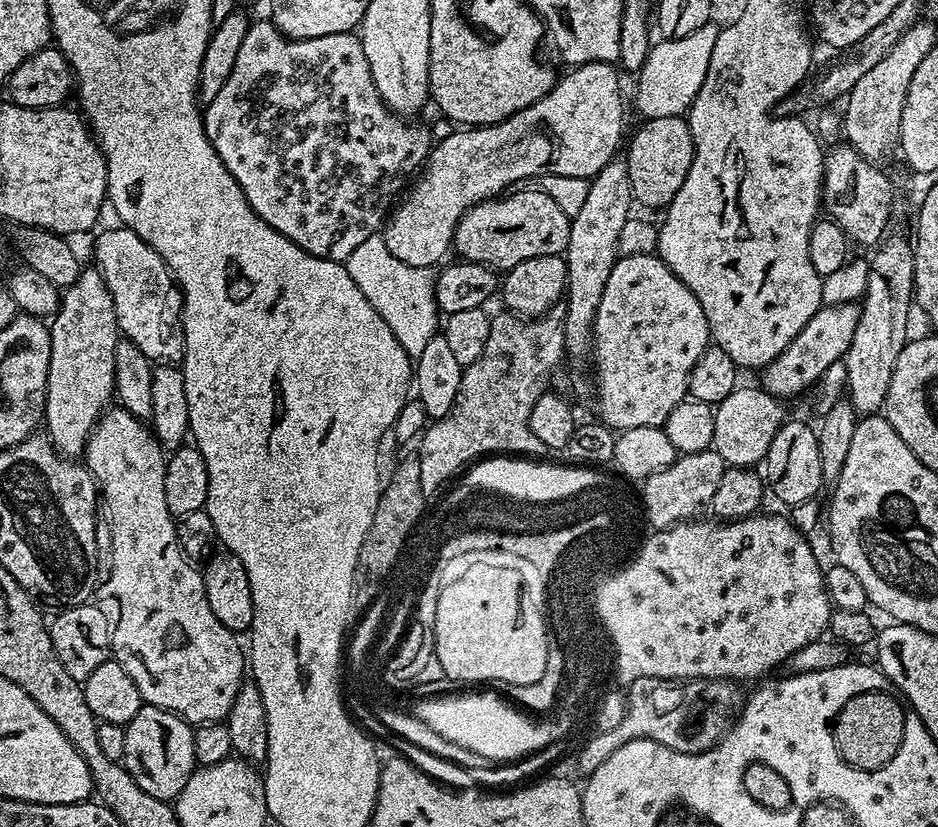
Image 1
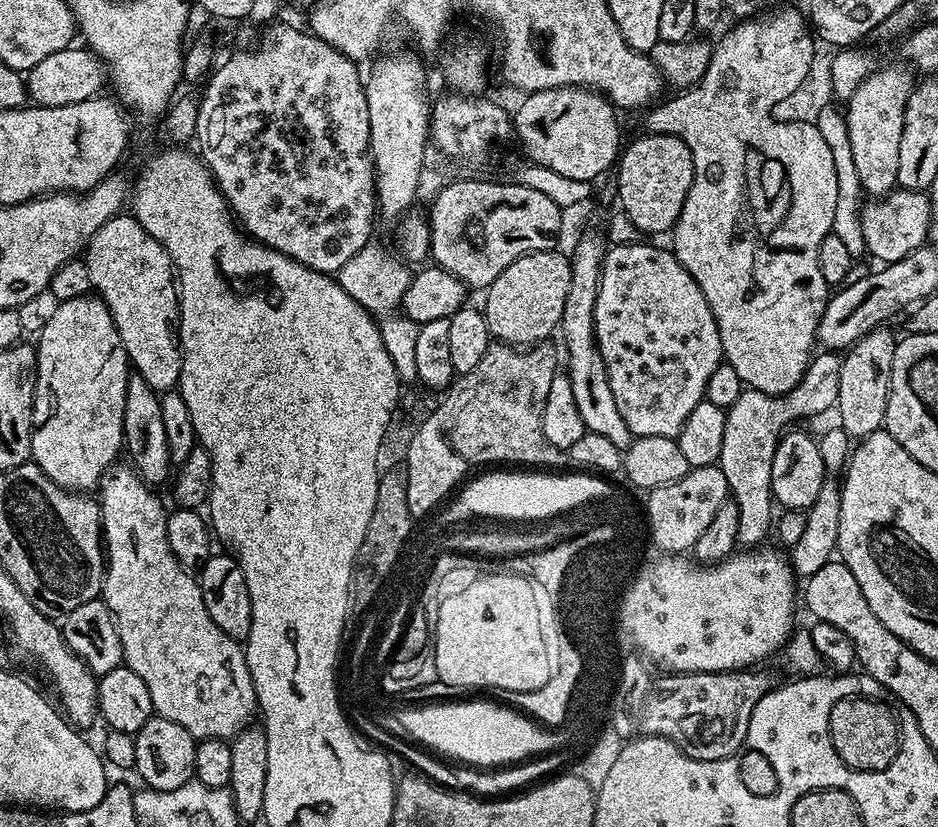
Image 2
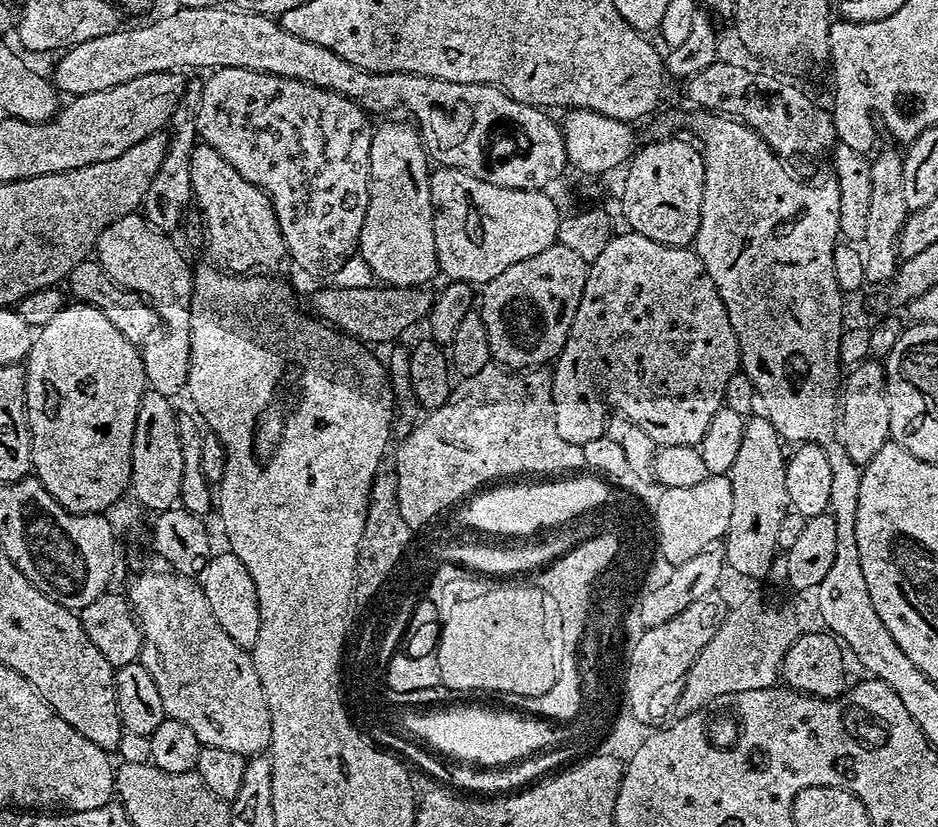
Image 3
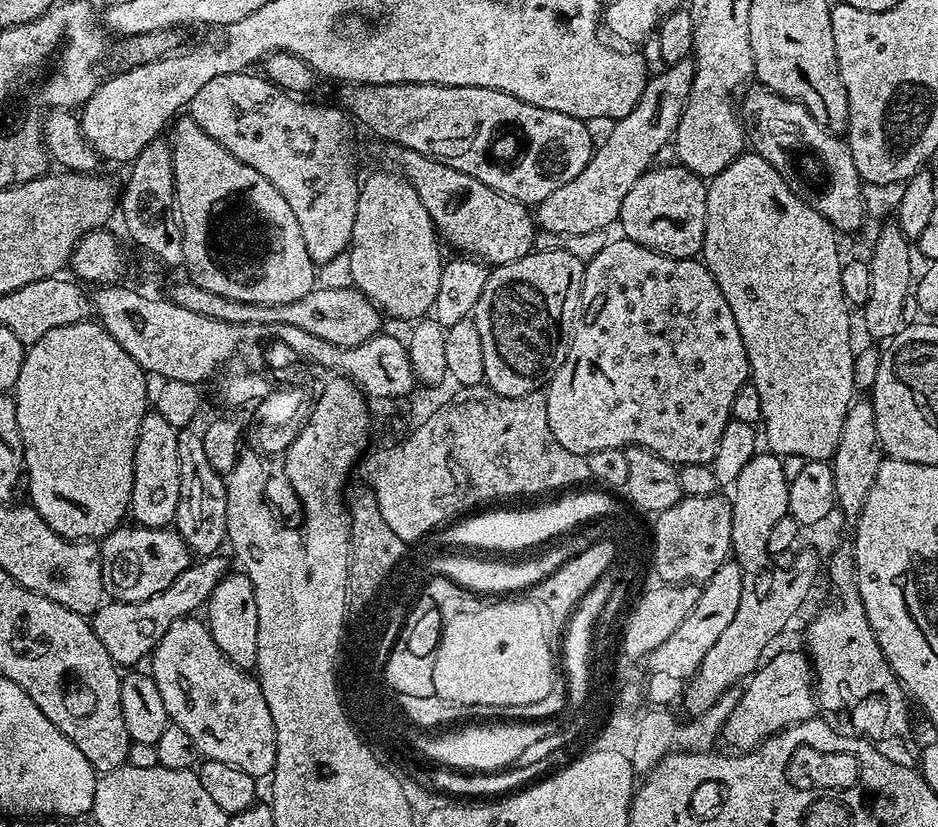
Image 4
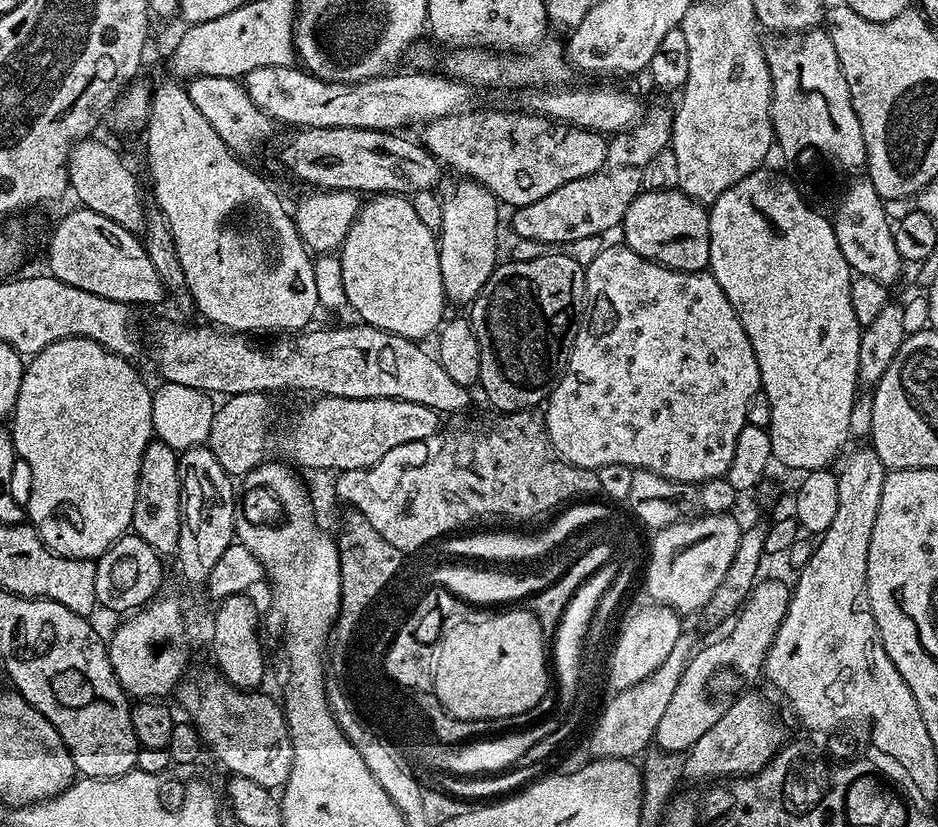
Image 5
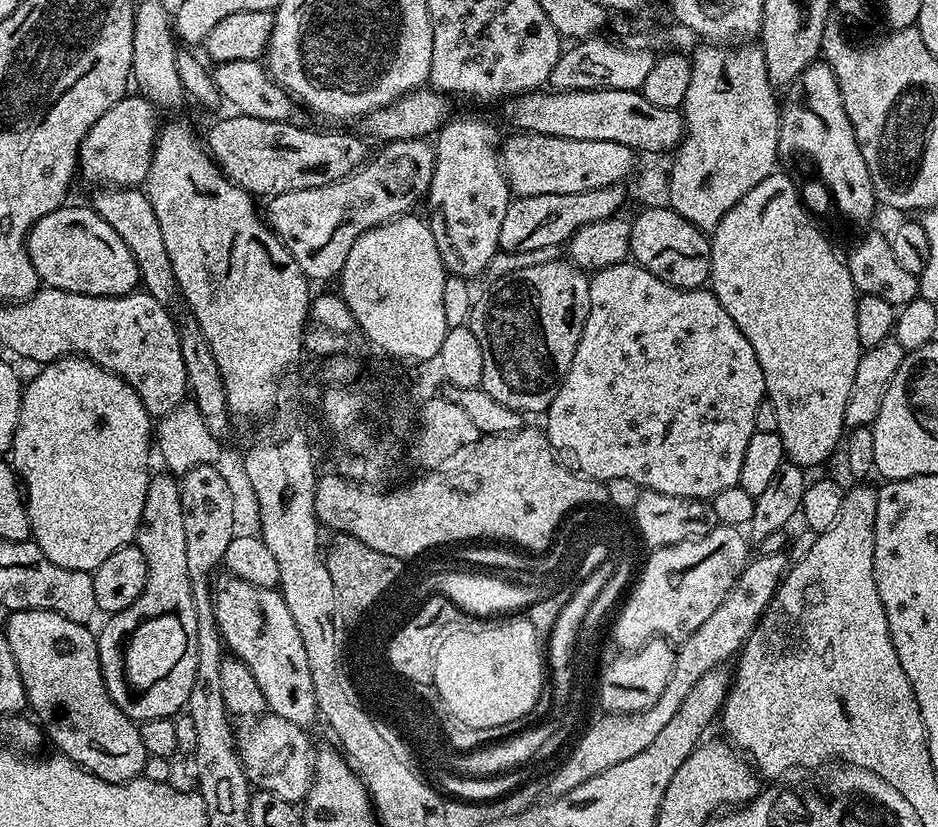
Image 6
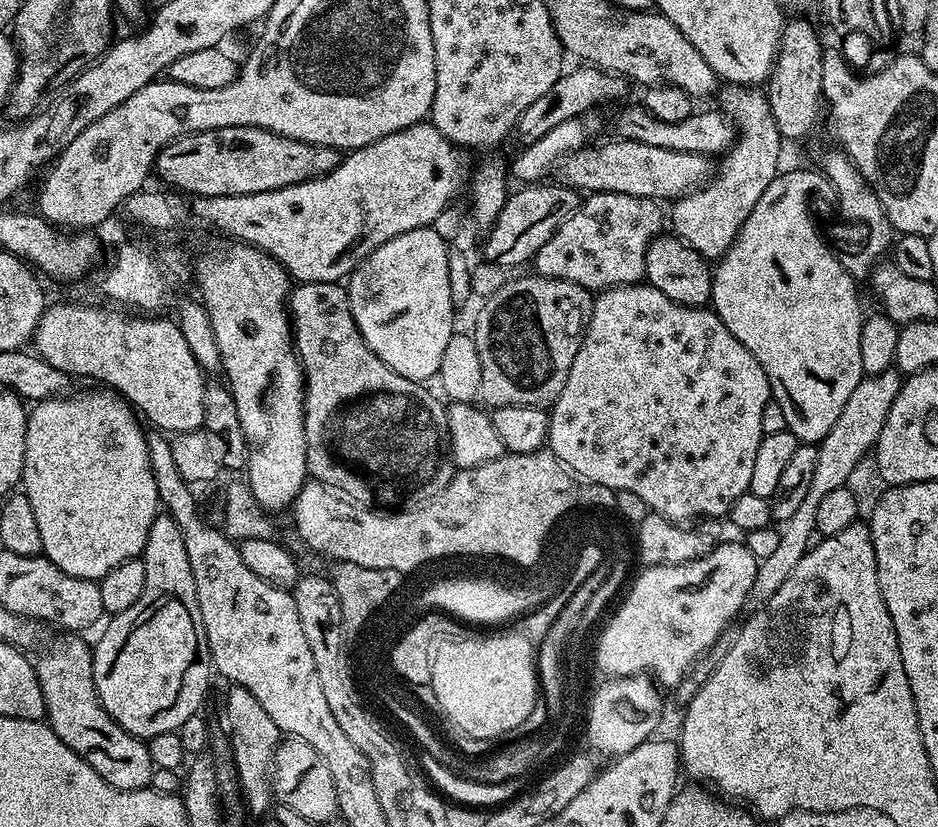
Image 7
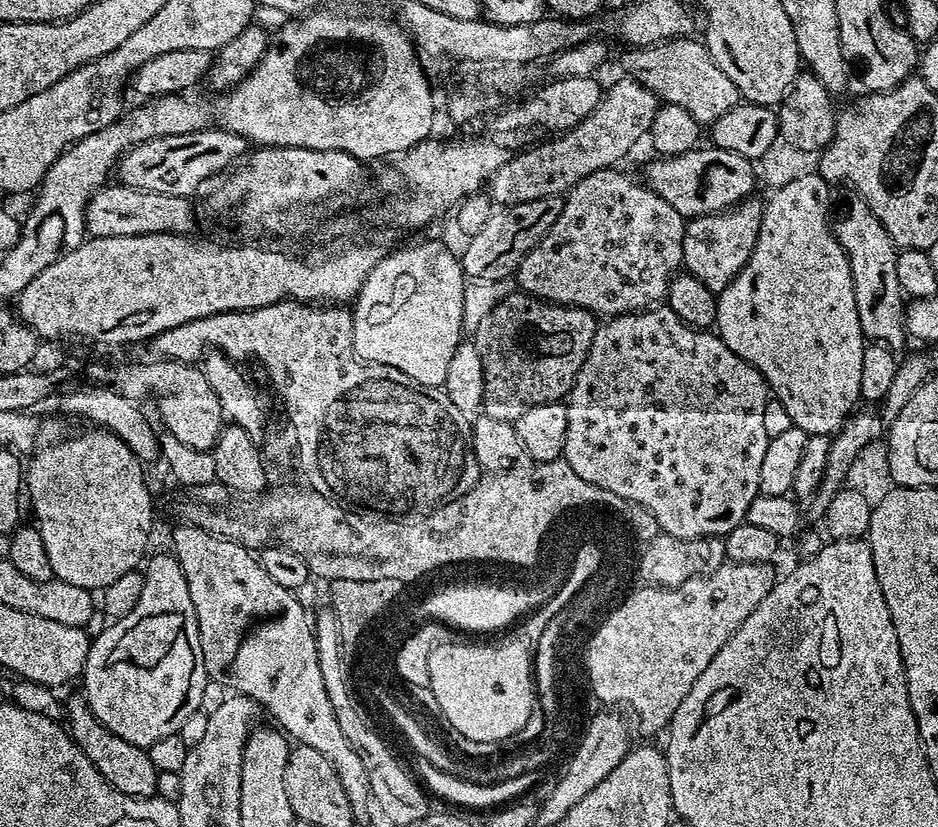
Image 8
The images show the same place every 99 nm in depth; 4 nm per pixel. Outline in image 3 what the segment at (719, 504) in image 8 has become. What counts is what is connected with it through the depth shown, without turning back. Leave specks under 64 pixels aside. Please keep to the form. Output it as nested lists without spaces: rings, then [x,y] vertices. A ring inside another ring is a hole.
[[[634,231],[613,235],[602,254],[588,265],[584,298],[588,302],[578,306],[564,349],[551,369],[558,438],[581,445],[605,435],[605,400],[619,415],[650,434],[658,446],[699,445],[710,418],[723,405],[726,382],[741,367],[730,314],[726,314],[726,306],[695,251],[666,246]]]

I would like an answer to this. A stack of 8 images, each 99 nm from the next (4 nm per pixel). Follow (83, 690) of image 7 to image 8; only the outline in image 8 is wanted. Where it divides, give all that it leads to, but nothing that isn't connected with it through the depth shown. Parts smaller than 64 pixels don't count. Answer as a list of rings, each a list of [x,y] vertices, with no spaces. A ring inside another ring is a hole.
[[[77,698],[77,700],[67,701],[66,720],[66,727],[72,737],[72,741],[79,745],[86,756],[94,762],[95,768],[120,793],[135,796],[136,799],[151,799],[156,794],[159,773],[153,763],[150,762],[147,751],[126,742],[125,739],[119,738],[118,735],[102,726],[94,718],[86,700]]]

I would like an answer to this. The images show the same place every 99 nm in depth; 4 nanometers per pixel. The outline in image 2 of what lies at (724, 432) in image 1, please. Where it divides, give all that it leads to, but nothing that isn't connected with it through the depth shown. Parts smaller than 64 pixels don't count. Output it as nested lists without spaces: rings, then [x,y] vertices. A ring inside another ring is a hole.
[[[820,350],[813,355],[804,377],[794,390],[782,396],[770,394],[742,394],[727,408],[726,434],[722,467],[730,485],[731,499],[740,508],[737,541],[752,546],[764,536],[764,531],[774,524],[772,499],[772,452],[778,446],[782,430],[787,429],[803,416],[820,416],[824,410],[835,409],[838,398],[838,378],[842,378],[842,356],[836,350]],[[790,423],[790,424],[788,424]],[[788,424],[788,425],[787,425]]]

